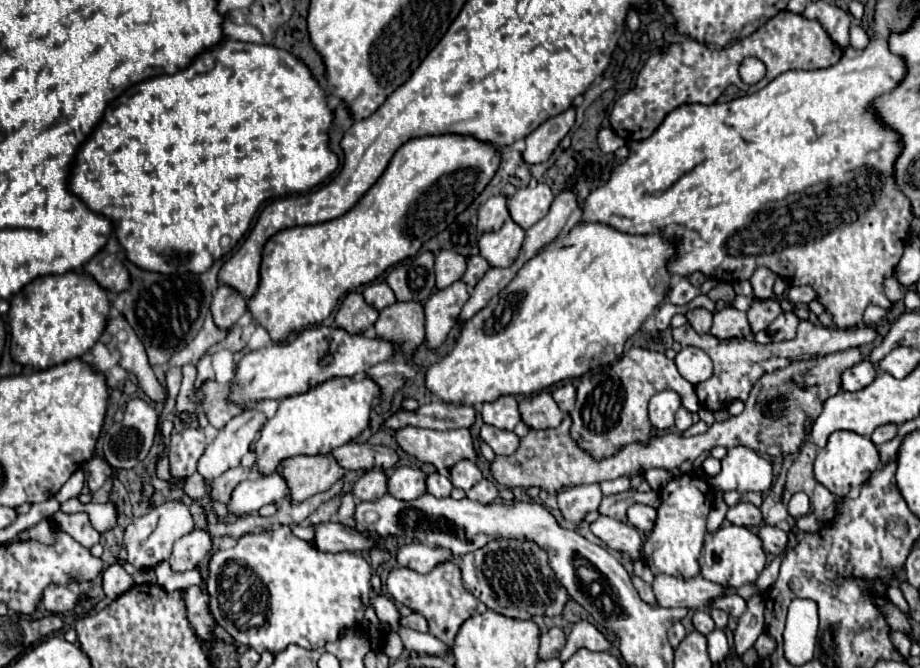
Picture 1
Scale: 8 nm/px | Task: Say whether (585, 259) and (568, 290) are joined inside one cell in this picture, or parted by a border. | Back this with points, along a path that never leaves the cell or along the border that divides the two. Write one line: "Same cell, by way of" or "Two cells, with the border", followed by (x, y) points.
Same cell, by way of (571, 273)

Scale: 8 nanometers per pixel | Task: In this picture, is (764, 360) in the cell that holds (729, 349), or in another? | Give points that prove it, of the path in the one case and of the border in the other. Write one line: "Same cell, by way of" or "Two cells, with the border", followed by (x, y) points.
Same cell, by way of (747, 351)

